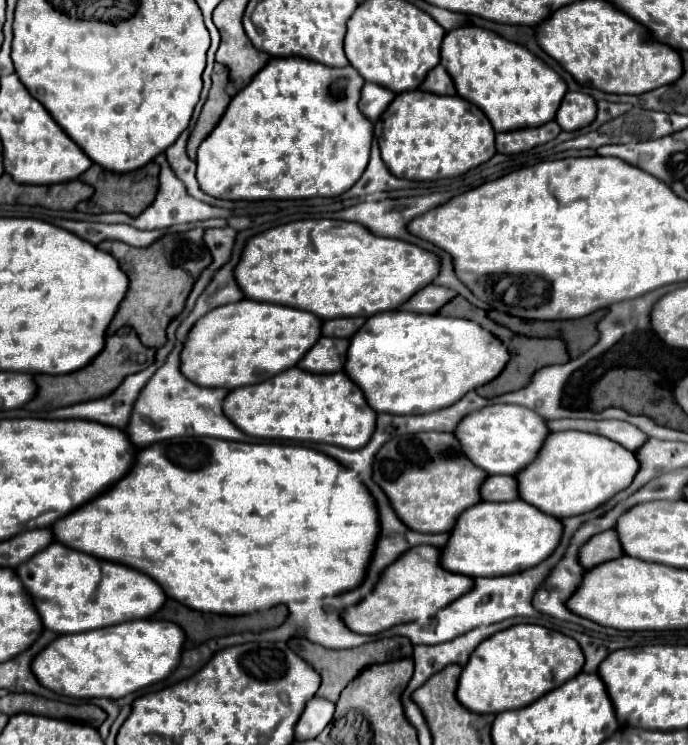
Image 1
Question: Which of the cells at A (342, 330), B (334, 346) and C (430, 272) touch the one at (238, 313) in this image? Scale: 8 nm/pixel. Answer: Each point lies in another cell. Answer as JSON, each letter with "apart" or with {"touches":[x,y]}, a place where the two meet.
{"A":{"touches":[320,328]},"B":{"touches":[308,351]},"C":{"touches":[286,306]}}

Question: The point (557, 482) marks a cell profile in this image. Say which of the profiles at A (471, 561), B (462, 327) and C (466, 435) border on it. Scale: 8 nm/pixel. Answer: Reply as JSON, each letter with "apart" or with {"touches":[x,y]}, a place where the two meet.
{"A":{"touches":[538,509]},"B":"apart","C":{"touches":[535,456]}}

